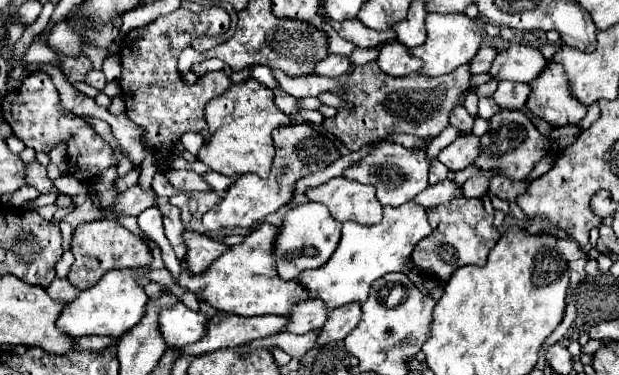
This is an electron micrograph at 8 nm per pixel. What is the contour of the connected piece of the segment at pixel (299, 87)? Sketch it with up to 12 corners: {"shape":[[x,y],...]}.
{"shape":[[272,72],[280,88],[294,96],[338,92],[338,82],[324,76],[290,78]]}

